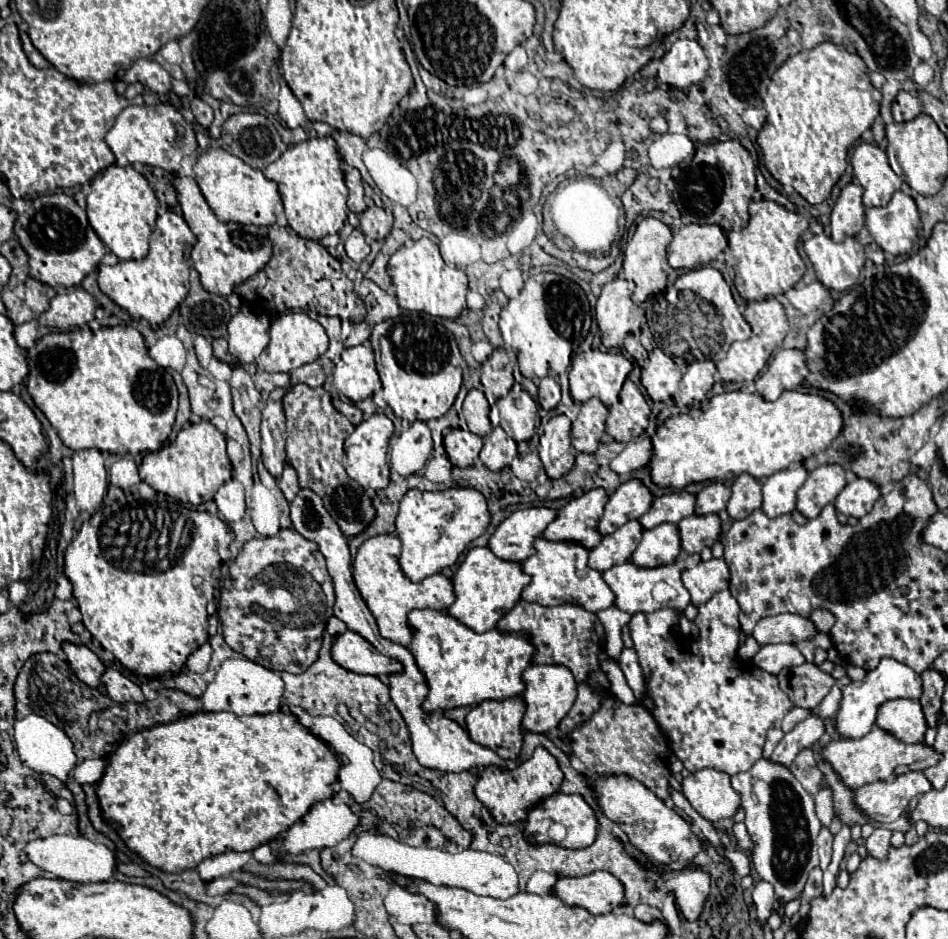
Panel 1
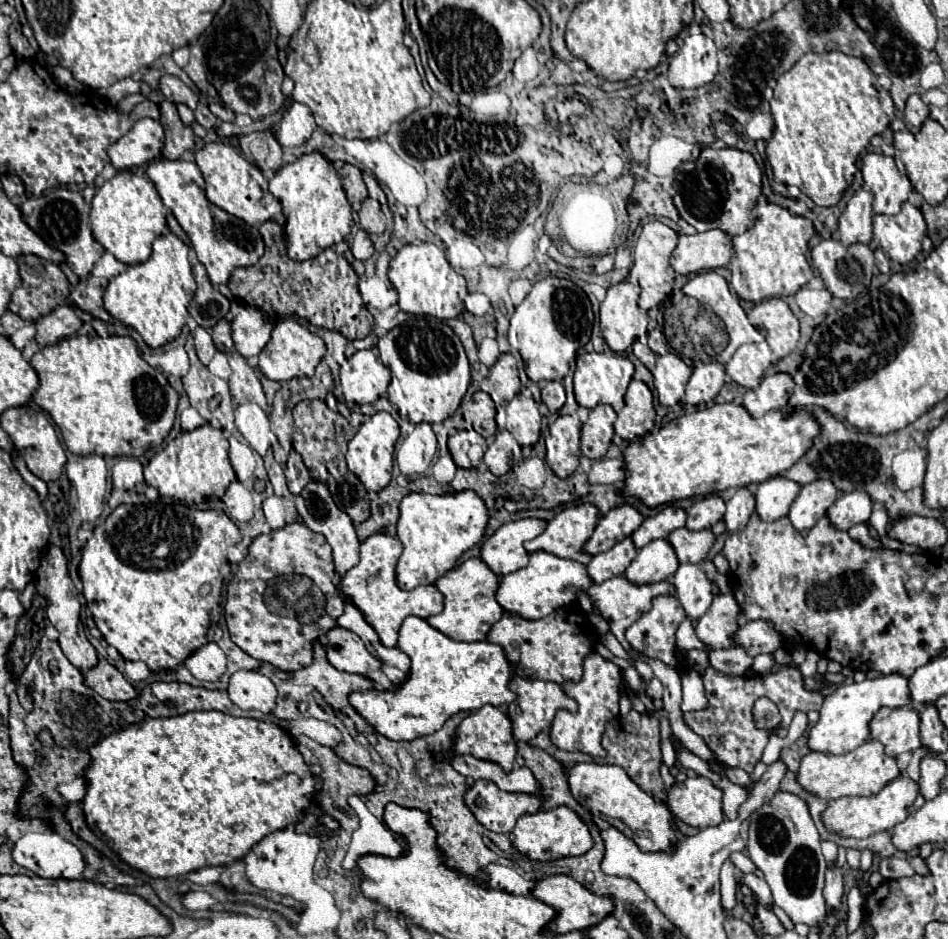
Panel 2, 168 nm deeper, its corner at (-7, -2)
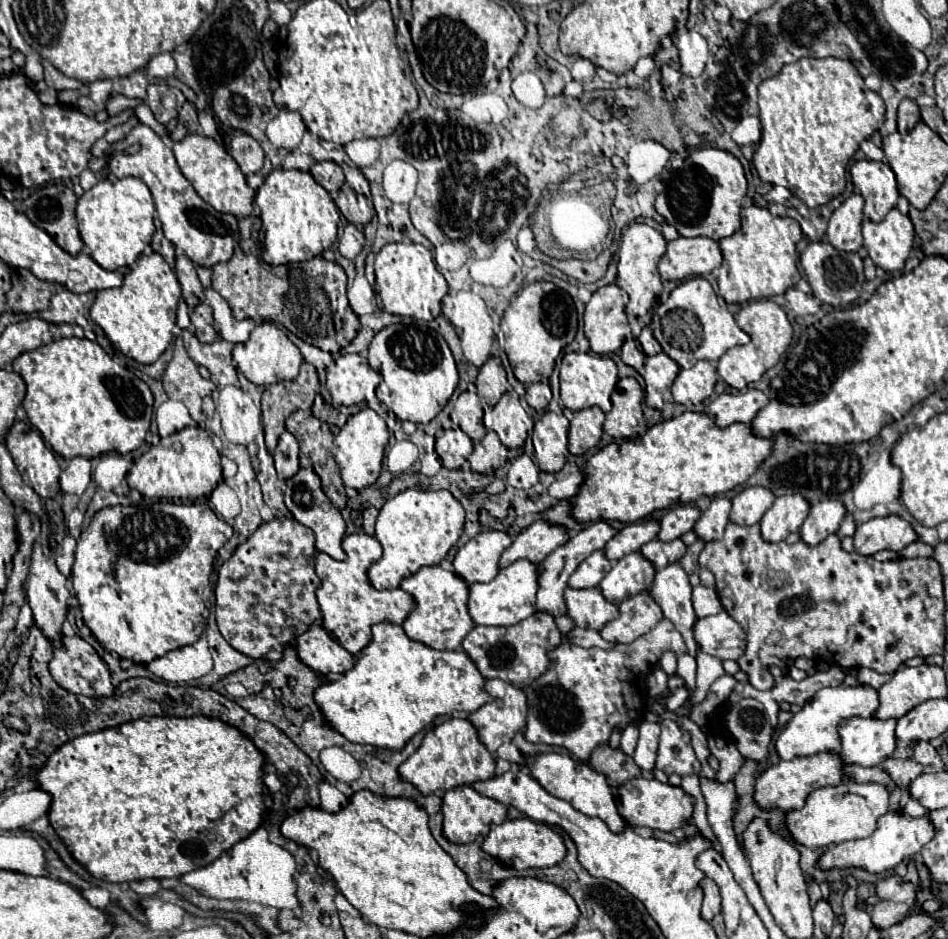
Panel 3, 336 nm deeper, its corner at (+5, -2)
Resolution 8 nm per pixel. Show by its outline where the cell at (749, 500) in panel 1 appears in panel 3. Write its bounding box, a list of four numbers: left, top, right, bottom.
[695,497,731,543]

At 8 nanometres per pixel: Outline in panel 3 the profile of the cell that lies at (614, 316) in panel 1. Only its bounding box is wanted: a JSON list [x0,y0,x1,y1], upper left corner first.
[585,285,629,355]

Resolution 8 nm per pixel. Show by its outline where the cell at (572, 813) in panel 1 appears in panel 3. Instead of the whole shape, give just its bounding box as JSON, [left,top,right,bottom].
[481,819,565,871]

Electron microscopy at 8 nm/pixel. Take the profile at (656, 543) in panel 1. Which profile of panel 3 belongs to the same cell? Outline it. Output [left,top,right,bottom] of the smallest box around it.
[599,551,653,603]

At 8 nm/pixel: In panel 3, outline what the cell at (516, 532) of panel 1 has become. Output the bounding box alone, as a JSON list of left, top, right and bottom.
[453,531,509,583]

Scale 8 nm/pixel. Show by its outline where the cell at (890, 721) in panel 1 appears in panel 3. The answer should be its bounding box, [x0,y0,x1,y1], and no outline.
[839,717,897,767]

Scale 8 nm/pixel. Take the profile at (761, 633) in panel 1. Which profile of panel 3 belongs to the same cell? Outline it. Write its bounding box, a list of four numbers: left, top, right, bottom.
[693,611,747,659]

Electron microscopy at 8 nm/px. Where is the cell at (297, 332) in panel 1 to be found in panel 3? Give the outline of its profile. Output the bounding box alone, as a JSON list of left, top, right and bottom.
[233,323,303,385]

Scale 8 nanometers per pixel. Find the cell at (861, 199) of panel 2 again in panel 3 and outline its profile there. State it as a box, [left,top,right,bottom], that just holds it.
[827,193,863,251]

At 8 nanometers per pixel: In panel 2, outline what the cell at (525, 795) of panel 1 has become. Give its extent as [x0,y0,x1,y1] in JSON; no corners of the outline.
[465,781,541,833]

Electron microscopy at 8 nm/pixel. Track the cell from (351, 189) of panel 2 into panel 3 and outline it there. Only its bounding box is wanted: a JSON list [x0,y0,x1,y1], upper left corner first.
[309,161,345,199]

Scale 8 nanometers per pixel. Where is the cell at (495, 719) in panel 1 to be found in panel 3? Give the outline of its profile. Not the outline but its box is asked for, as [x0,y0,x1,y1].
[399,719,495,795]

